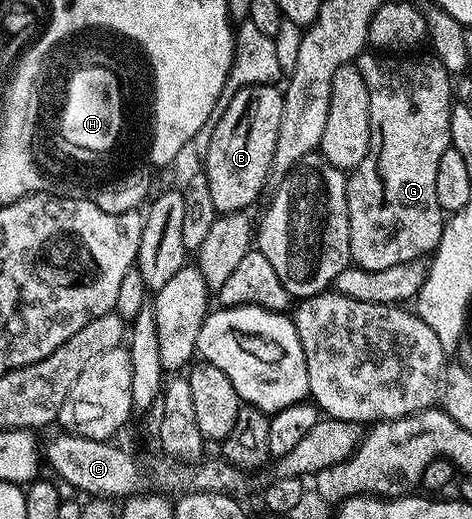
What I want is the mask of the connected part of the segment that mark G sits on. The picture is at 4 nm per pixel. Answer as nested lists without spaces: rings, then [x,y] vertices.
[[[363,53],[356,60],[370,94],[370,148],[364,161],[349,172],[346,200],[350,218],[350,258],[369,271],[392,269],[394,265],[421,260],[438,248],[442,236],[444,212],[440,201],[436,201],[436,169],[440,157],[450,148],[452,76],[433,58],[410,58],[414,57]]]

